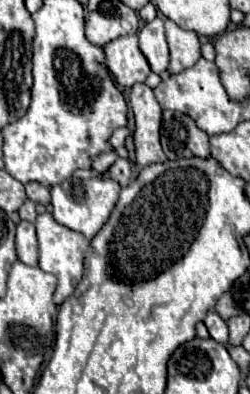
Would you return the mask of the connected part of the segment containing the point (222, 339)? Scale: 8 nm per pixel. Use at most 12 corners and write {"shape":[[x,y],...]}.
{"shape":[[209,311],[205,325],[209,335],[227,345],[227,323]]}

